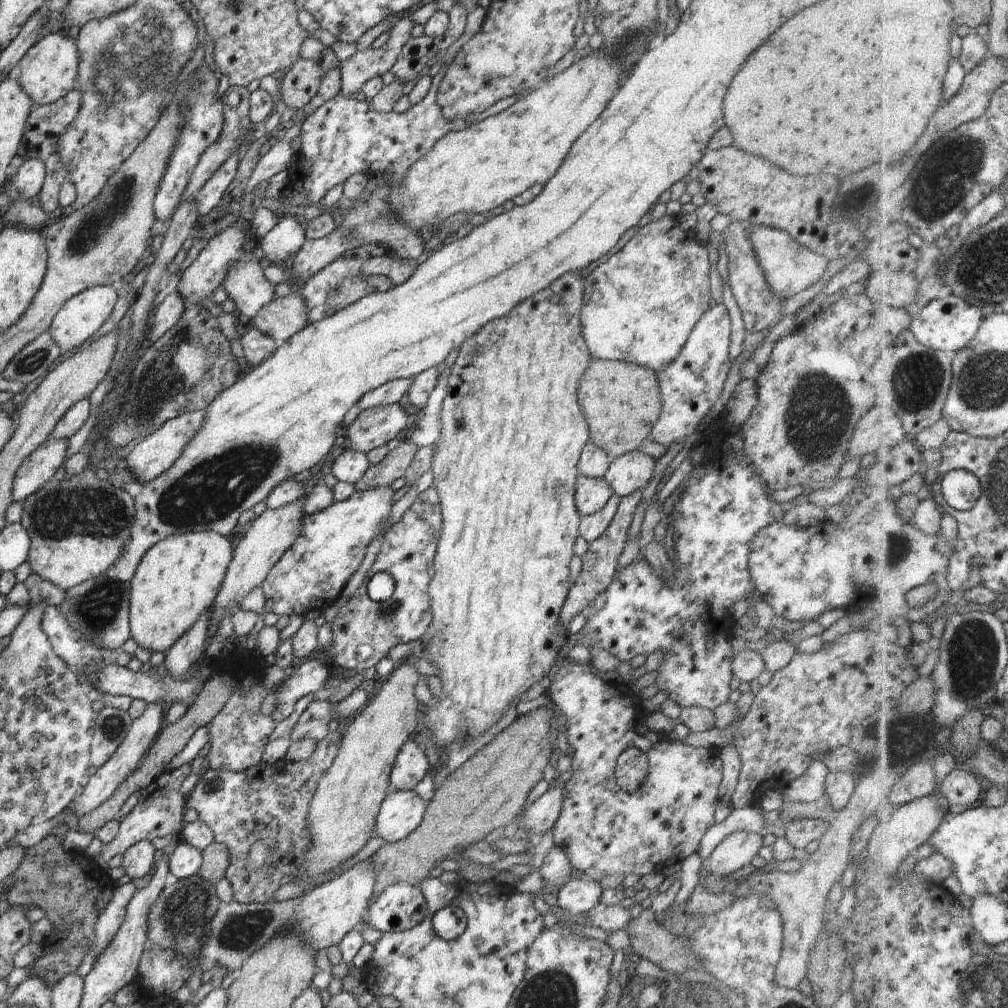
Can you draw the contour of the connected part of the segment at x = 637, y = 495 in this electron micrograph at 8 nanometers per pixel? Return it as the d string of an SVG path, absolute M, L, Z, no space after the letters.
M636 491L627 497L621 497L616 514L608 528L589 544L587 553L581 556L582 566L580 573L576 581L569 586L566 600L559 614L559 622L563 627L567 627L576 614L584 613L589 606L589 602L598 598L615 579L618 558L620 558L624 550L624 544L626 544L626 538L628 538L626 534L628 534L628 528L630 528L636 506L638 506L640 500L642 500L642 491Z

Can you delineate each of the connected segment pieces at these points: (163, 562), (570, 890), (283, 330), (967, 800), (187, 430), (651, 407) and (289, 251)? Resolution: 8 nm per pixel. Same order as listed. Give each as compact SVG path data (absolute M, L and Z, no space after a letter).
M206 531L170 535L151 546L131 582L130 638L151 654L170 650L212 608L232 557L232 546L226 537Z
M590 878L570 879L556 893L557 906L566 910L570 915L584 914L600 903L602 891L599 882Z
M298 292L287 297L272 299L255 317L245 321L246 326L257 328L263 335L285 341L307 324L307 311Z
M956 767L944 780L941 790L951 804L964 804L972 808L982 802L984 790L979 777L960 767Z
M205 410L190 411L167 420L156 432L136 442L134 449L126 457L130 474L133 474L136 481L142 485L156 478L176 462L182 449L190 442L193 434L200 428L205 417Z
M594 360L578 388L580 406L590 426L590 440L611 460L636 451L651 434L661 415L661 394L657 374L629 362Z
M284 216L278 224L261 238L256 245L259 255L264 255L272 264L285 267L284 262L290 260L304 244L306 223L300 223L295 216Z

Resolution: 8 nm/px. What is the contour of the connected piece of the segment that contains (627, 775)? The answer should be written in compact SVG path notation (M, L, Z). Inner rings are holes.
M636 747L627 748L615 766L615 781L625 793L637 793L648 776L647 756Z

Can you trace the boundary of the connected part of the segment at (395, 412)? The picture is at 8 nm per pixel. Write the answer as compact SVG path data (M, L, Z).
M399 404L377 406L360 411L357 418L346 426L346 434L348 434L345 442L346 447L352 451L367 453L372 449L386 445L394 438L404 437L408 429L410 413L411 411L408 409L402 410Z

